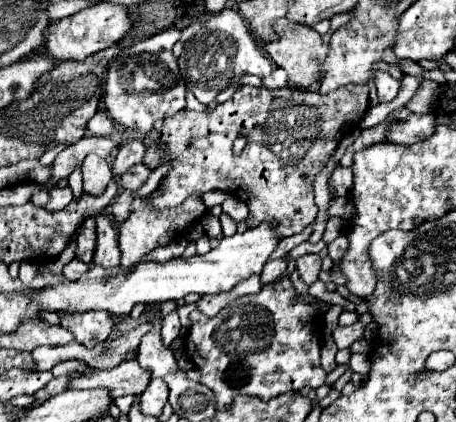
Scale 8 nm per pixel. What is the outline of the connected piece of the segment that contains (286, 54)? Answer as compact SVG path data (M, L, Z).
M277 19L273 23L273 31L279 35L277 41L271 41L265 45L265 53L269 55L269 59L287 71L287 81L291 87L303 87L307 89L313 81L321 81L321 61L325 59L327 55L327 47L323 41L321 41L321 35L315 33L315 29L311 27L305 27L305 25L299 25L299 23L291 23L289 19Z

